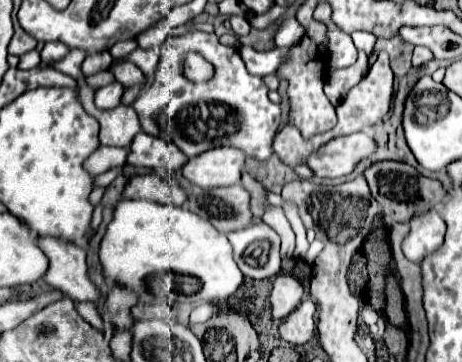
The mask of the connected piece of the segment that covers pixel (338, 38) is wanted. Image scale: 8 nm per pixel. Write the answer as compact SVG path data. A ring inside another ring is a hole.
M329 25L329 51L331 51L331 63L327 67L327 73L351 67L357 61L357 49L347 33L341 33L335 25Z

